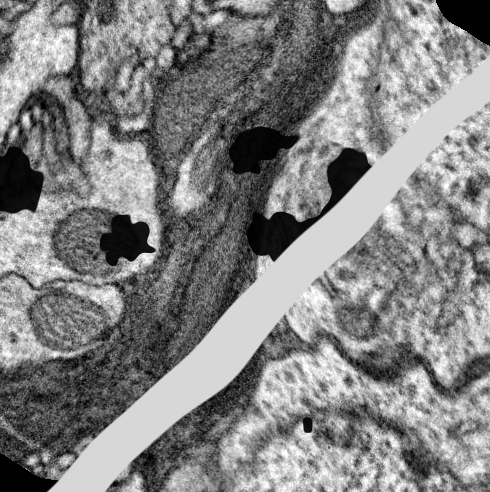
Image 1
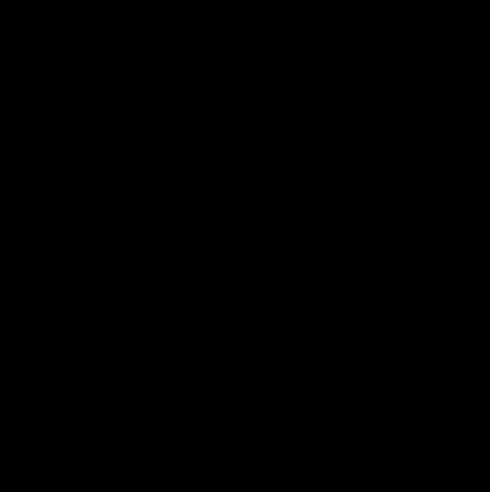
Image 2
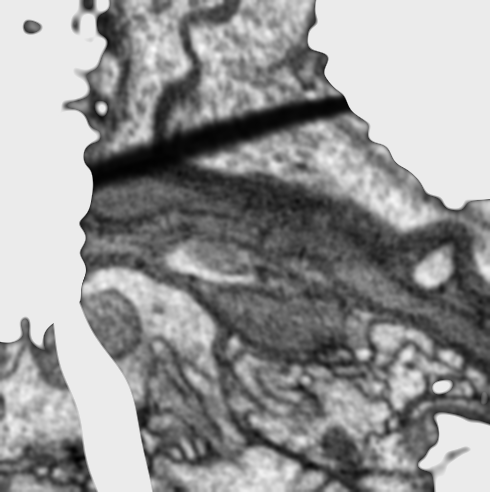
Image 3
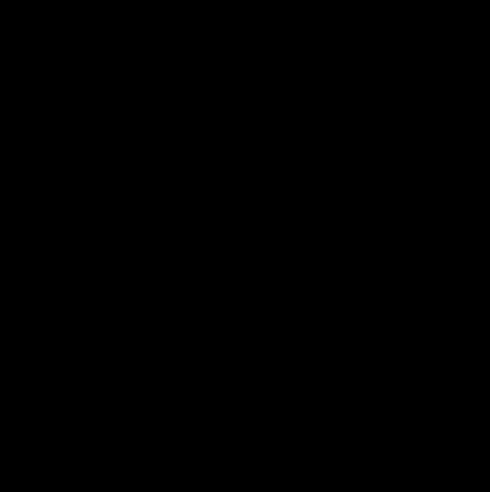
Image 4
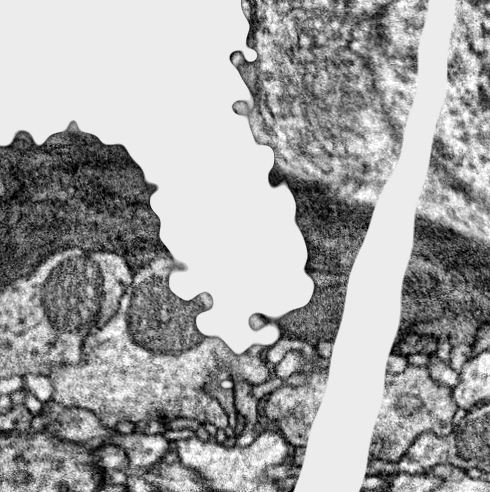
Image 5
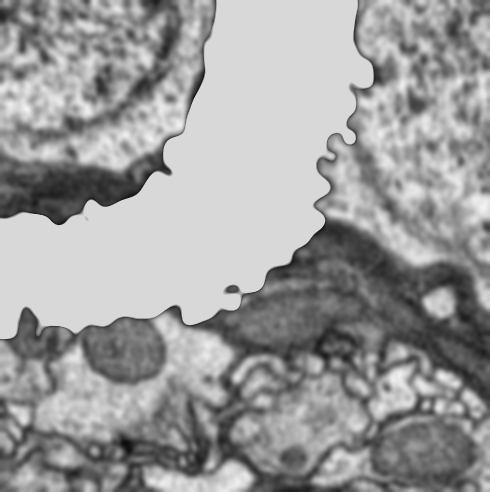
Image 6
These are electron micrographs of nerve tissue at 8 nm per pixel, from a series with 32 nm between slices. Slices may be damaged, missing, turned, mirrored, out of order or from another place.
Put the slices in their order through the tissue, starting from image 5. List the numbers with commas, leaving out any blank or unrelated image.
5, 6, 1, 3

